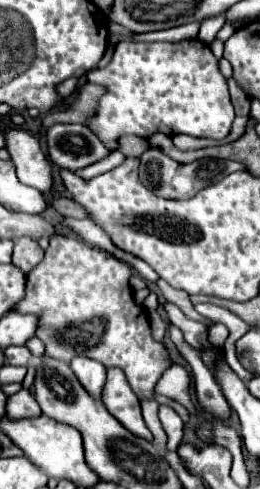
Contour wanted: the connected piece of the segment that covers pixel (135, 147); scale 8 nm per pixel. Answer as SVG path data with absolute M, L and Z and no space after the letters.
M123 136L119 138L119 150L127 156L141 156L143 150L149 148L149 142L145 138L135 138L135 136Z

